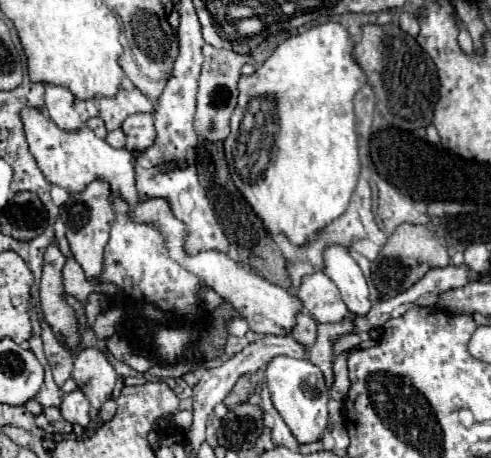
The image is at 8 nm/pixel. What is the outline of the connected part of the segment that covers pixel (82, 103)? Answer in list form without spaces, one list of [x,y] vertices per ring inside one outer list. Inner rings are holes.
[[[44,84],[48,116],[64,130],[78,130],[88,118],[98,116],[94,100],[80,100],[68,88]]]

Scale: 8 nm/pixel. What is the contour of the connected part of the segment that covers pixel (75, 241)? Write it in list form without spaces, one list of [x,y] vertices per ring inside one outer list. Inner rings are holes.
[[[94,180],[82,192],[70,194],[68,202],[60,208],[60,218],[66,226],[66,238],[70,242],[72,256],[84,268],[88,280],[98,278],[102,272],[102,252],[110,238],[110,228],[114,224],[110,184],[106,180]]]

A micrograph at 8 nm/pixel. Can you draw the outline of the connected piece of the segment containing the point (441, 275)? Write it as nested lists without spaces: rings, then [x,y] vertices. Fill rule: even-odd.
[[[446,266],[446,268],[432,268],[424,278],[420,278],[412,288],[400,292],[398,296],[386,300],[386,302],[374,302],[372,310],[368,312],[368,316],[354,316],[354,330],[352,332],[370,332],[374,328],[382,328],[386,324],[386,320],[402,316],[404,312],[408,312],[414,306],[436,306],[436,300],[440,298],[440,292],[448,292],[452,288],[462,288],[468,282],[468,268],[466,266]]]

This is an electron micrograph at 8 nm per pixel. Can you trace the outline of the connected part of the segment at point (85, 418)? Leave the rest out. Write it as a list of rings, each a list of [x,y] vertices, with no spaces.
[[[80,390],[64,394],[60,410],[62,410],[62,416],[72,424],[80,424],[80,426],[90,424],[90,414],[88,414],[90,402],[86,400],[86,396]]]

